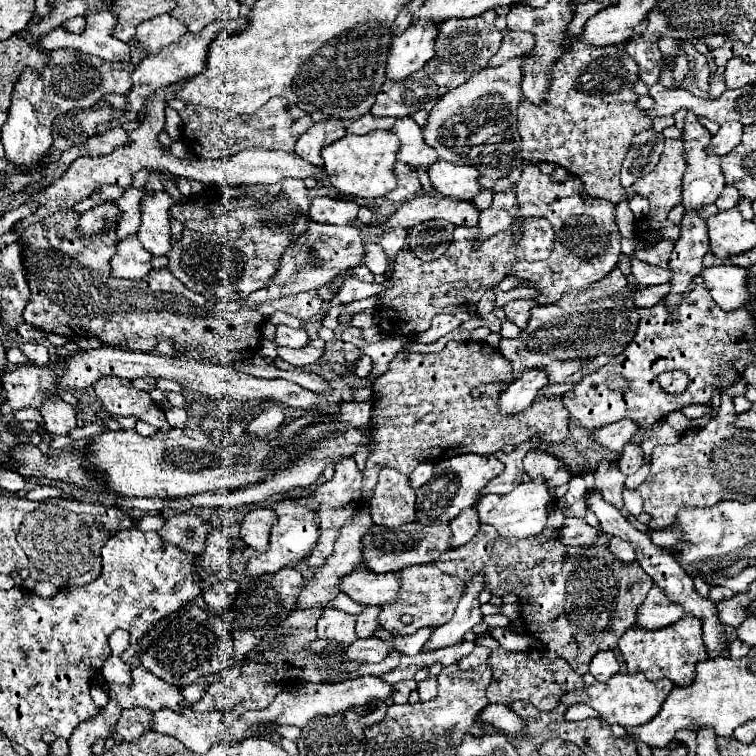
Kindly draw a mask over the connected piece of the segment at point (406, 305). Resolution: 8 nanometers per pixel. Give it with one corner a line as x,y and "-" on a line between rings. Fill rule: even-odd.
525,218
521,228
519,240
513,240
511,230
497,232
487,240
479,238
479,228
463,228
457,226
453,231
453,242
439,260
431,264
423,264
423,260
416,259
410,250
402,250
396,256
394,273
389,278
389,286
385,292
379,294
379,328
387,336
401,336
413,338
419,332
431,328
431,320
435,314
451,314
461,322
471,320
477,314
477,302
485,290
497,286
509,268
513,268
521,260
545,260
553,250
553,228
545,218

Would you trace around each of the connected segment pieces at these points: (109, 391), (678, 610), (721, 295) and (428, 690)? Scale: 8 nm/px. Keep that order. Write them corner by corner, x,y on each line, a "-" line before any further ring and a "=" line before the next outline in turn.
103,376
93,384
93,390
111,416
135,416
159,430
171,430
165,412
151,400
149,392
137,390
129,380
=
653,584
653,588
649,590
639,614
637,614
637,622
635,626
653,630
653,628
663,628
669,626
677,620
681,620
681,616
685,614
683,606
669,602
669,598
663,594
663,590
=
713,264
703,268
701,276
705,280
707,290
711,290
713,300
725,310
741,308
751,300
751,294
747,294
745,290
747,270
741,266
737,268
727,264
719,264
719,266
=
427,676
423,680
419,680
417,684
417,692
421,698
433,698
437,694
437,678
435,676

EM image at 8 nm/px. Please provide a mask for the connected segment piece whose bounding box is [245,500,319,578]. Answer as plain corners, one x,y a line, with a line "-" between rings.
285,500
277,508
277,524
271,528
271,544
269,550
263,554
255,554
255,558
249,558
245,564
245,576
257,578
263,574
275,574
285,566
295,566
297,562
305,560
311,552
313,546
317,546
319,538
319,526
317,526
317,514
313,510
307,510
303,506
293,504
291,500

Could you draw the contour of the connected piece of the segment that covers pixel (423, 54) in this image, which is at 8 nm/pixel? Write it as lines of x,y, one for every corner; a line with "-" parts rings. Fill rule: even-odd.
417,22
417,26
409,26
401,36
397,36
387,54
385,78
401,80
421,70
423,64
433,58
435,36
437,26
429,26
429,22

